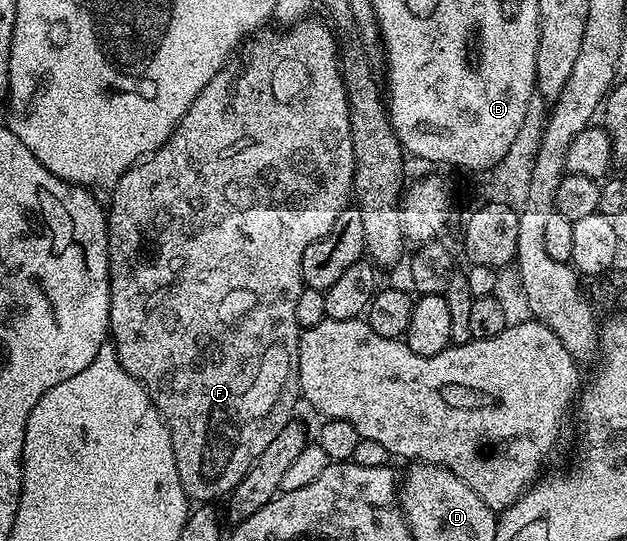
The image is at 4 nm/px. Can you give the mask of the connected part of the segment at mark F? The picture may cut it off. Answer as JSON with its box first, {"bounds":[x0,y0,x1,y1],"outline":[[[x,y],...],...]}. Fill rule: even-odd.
{"bounds":[106,20,355,503],"outline":[[[302,20],[297,25],[280,31],[280,34],[276,34],[275,31],[277,32],[277,30],[272,27],[265,27],[251,34],[241,44],[231,64],[221,69],[218,75],[214,75],[214,79],[210,79],[210,83],[206,83],[206,87],[200,92],[198,99],[194,99],[194,103],[190,103],[186,115],[182,115],[182,119],[176,124],[176,129],[170,135],[170,139],[166,144],[160,149],[157,149],[155,153],[145,157],[143,161],[127,169],[121,175],[116,186],[110,190],[112,202],[107,202],[106,205],[106,216],[108,218],[108,286],[110,287],[110,319],[108,320],[108,324],[110,326],[110,337],[114,342],[114,348],[120,360],[120,366],[131,377],[140,381],[144,390],[150,395],[152,402],[155,403],[156,410],[161,413],[164,417],[164,422],[168,424],[170,439],[172,440],[174,455],[176,456],[178,475],[184,488],[184,494],[196,503],[212,503],[215,502],[215,497],[227,498],[231,494],[232,489],[238,487],[238,483],[242,483],[246,471],[252,469],[252,465],[258,459],[258,455],[262,455],[262,451],[266,451],[267,445],[278,435],[278,431],[282,431],[282,427],[286,427],[291,414],[288,412],[295,407],[296,397],[298,401],[298,394],[300,393],[298,351],[300,350],[300,335],[302,330],[296,318],[296,308],[298,307],[298,295],[302,295],[302,291],[306,287],[302,279],[302,255],[310,243],[322,239],[322,235],[326,235],[330,231],[330,227],[334,227],[334,223],[338,219],[340,212],[349,208],[350,201],[348,201],[348,196],[351,198],[354,193],[355,155],[352,150],[346,87],[343,85],[343,75],[340,73],[340,52],[337,49],[336,36],[332,29],[323,20],[321,20],[322,22],[312,20]]]}

